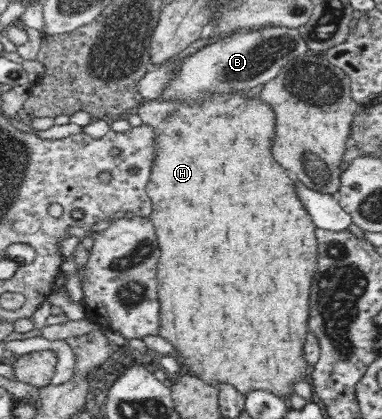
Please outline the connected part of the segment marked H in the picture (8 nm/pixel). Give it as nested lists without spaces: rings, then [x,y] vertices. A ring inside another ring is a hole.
[[[239,95],[207,97],[201,104],[143,101],[137,106],[136,114],[142,119],[143,124],[151,125],[157,130],[157,139],[159,139],[159,149],[155,147],[155,161],[147,183],[147,193],[153,201],[149,218],[161,249],[161,257],[156,267],[157,298],[159,298],[158,336],[173,347],[173,353],[170,355],[178,365],[183,365],[187,371],[191,371],[195,377],[199,377],[211,387],[217,387],[221,383],[231,385],[233,389],[237,389],[237,393],[245,397],[251,391],[271,391],[281,399],[295,395],[293,386],[297,383],[305,383],[311,373],[311,367],[305,359],[305,335],[309,333],[305,325],[309,319],[309,287],[318,266],[318,243],[313,235],[313,221],[305,213],[305,209],[301,209],[299,199],[295,199],[293,187],[289,185],[291,179],[287,171],[279,167],[269,155],[269,141],[275,127],[275,114],[267,104],[263,105],[261,100],[245,101]]]

